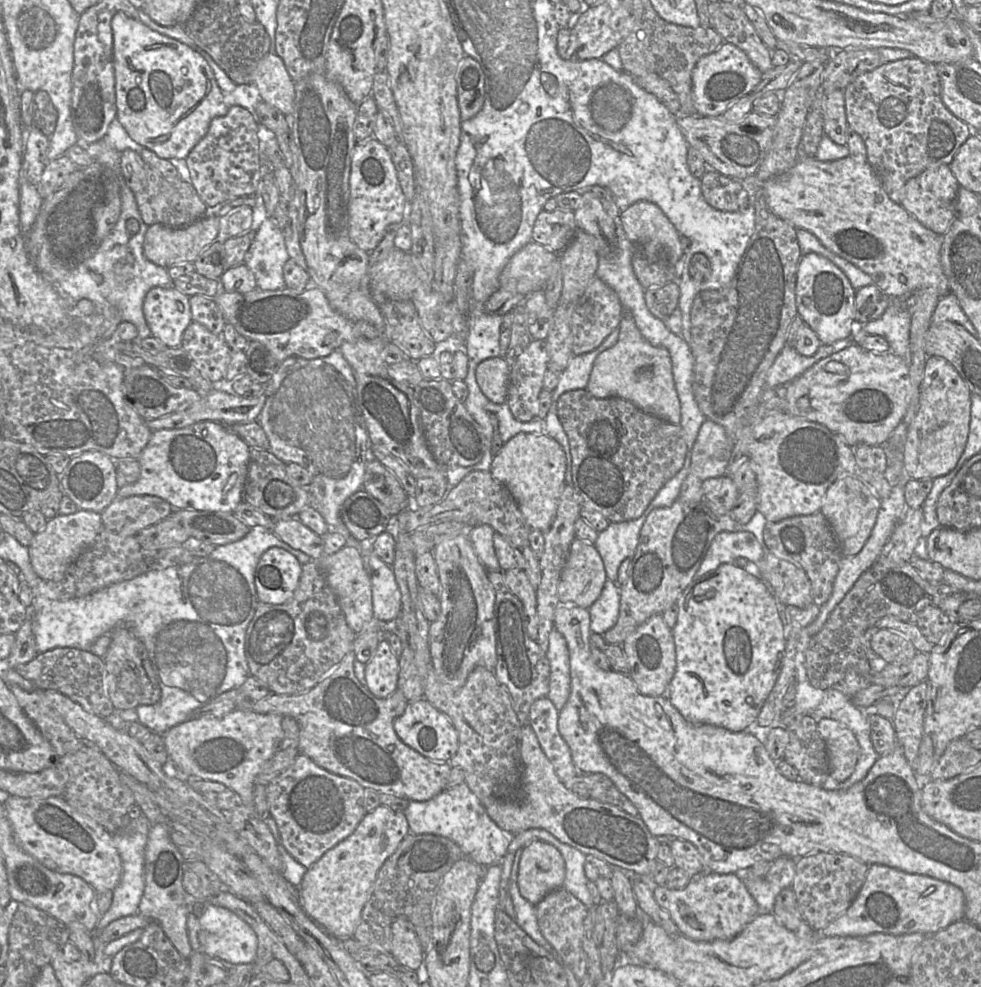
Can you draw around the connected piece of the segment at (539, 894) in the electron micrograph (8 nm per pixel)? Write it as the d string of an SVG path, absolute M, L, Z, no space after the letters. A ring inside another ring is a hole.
M533 841L522 849L518 870L521 896L536 906L550 892L563 888L565 862L551 844Z

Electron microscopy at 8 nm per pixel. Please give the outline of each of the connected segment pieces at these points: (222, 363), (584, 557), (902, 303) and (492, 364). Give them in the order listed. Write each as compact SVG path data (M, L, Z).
M192 321L183 333L181 347L211 383L225 378L231 349L223 335L215 335L200 323Z
M575 537L558 583L559 601L588 609L599 598L607 579L595 545Z
M892 298L889 307L880 318L858 326L864 333L884 337L889 343L890 351L903 358L910 366L911 313L906 298Z
M502 357L481 361L476 368L476 381L481 392L493 403L507 401L510 367Z

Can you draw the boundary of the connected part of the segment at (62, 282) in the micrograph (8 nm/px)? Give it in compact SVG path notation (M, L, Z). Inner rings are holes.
M108 134L92 144L79 140L76 143L87 149L94 157L94 161L110 168L116 174L121 192L121 213L114 228L101 242L93 256L76 266L62 279L49 280L52 283L58 283L74 299L76 304L82 299L92 301L95 305L95 314L103 315L106 307L114 306L119 311L122 321L135 325L137 328L137 339L135 341L141 341L152 336L143 313L143 303L146 294L154 287L172 287L174 286L174 280L169 276L166 268L152 263L144 254L144 237L149 226L141 218L134 193L128 187L120 172L120 153L110 145ZM130 218L137 220L139 223L139 231L136 234L131 234L127 229L126 222ZM115 245L127 245L134 256L134 265L130 279L116 275L114 272L114 266L117 263L113 256L113 247Z

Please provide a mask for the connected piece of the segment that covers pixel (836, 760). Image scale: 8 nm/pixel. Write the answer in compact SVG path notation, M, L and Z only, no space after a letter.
M818 719L817 727L829 753L830 775L844 782L853 774L860 757L857 737L844 723L834 719Z

